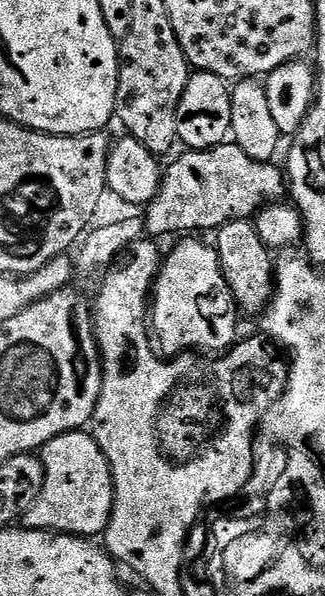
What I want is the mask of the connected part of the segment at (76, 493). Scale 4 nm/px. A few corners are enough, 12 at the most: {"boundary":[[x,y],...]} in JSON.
{"boundary":[[85,430],[48,440],[24,527],[100,537],[113,475]]}

